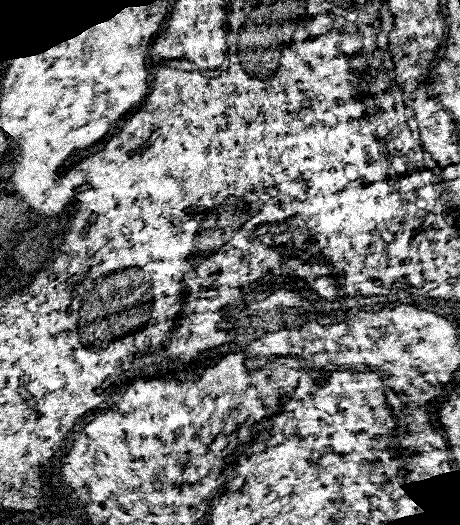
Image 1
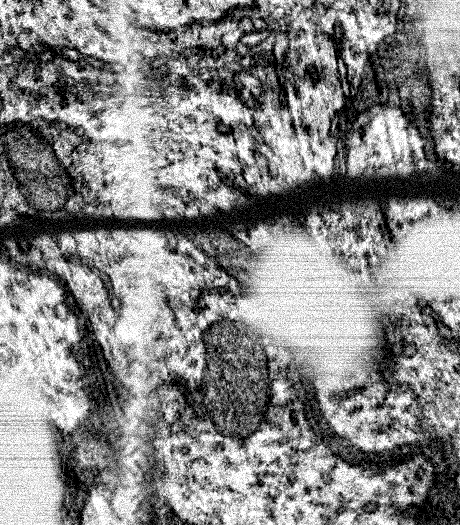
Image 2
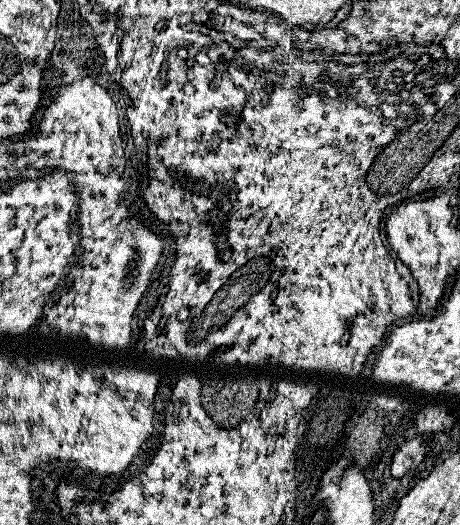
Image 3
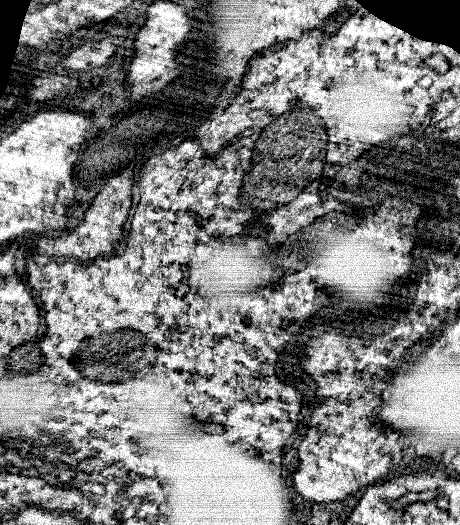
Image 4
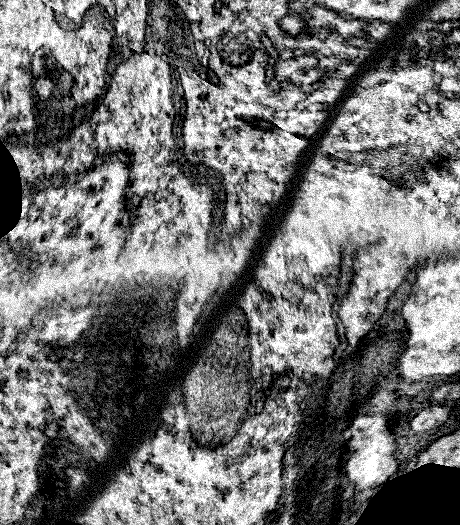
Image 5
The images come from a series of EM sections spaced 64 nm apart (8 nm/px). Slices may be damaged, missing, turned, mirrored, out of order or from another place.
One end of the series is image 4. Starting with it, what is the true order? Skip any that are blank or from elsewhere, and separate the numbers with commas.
4, 5, 2, 3, 1

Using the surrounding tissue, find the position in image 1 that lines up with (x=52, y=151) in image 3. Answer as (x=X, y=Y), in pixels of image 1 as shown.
(x=397, y=388)

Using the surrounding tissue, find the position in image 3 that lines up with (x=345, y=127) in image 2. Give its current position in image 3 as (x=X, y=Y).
(x=118, y=101)

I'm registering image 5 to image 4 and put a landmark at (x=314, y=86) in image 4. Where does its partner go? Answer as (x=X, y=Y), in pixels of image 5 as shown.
(x=206, y=485)

